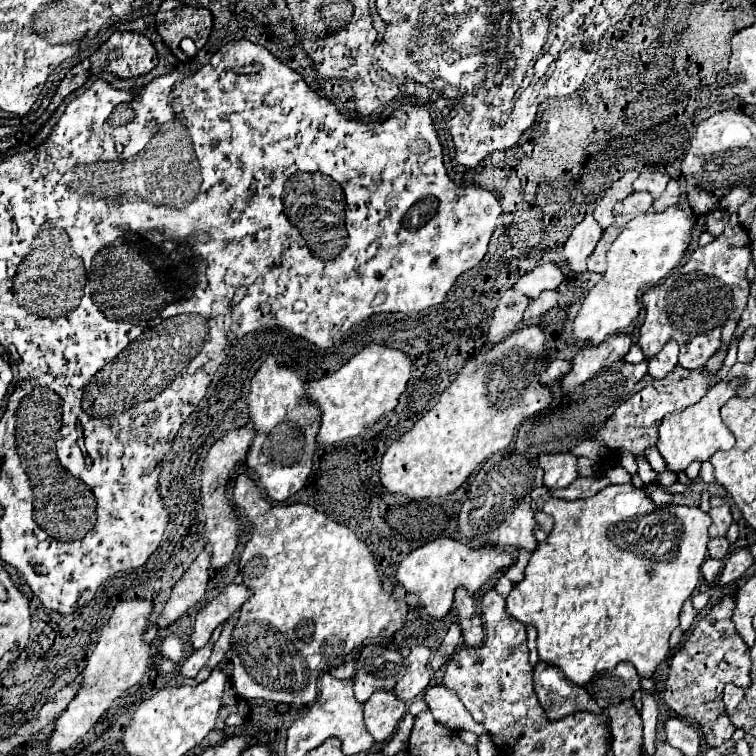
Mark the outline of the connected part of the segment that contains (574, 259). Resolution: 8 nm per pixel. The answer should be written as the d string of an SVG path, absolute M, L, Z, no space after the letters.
M588 215L582 223L578 223L574 227L574 231L570 233L570 237L564 245L564 255L566 255L566 261L574 275L586 271L586 259L592 255L602 233L604 233L604 229L596 223L596 219L592 215Z

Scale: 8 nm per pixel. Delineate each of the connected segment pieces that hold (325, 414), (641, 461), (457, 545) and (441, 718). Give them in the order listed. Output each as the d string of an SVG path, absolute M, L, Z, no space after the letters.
M368 345L358 355L354 355L346 365L342 365L336 373L312 381L308 385L306 397L322 407L322 425L318 433L318 443L340 443L344 439L362 435L368 427L372 427L382 415L390 413L398 397L404 393L410 381L412 361L408 353L382 347L382 345Z
M638 456L635 459L638 466L637 472L641 480L646 484L653 483L657 472L651 468L645 456Z
M440 537L434 539L416 551L412 551L398 567L396 579L406 587L406 591L416 593L428 611L430 617L442 619L452 607L454 591L456 587L464 587L470 593L478 591L494 573L498 573L504 567L512 565L512 555L500 547L484 545L484 547L474 547L470 543L462 543L450 537Z
M434 685L430 689L426 689L424 693L424 699L428 701L430 705L430 713L436 717L438 723L442 723L444 727L448 729L454 729L454 731L472 731L476 735L482 735L486 733L482 729L480 723L476 723L472 719L472 715L468 713L468 709L462 705L462 701L458 699L458 695L448 689L446 685Z

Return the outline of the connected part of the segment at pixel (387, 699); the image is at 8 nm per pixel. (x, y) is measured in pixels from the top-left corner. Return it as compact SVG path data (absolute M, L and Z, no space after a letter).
M376 691L364 703L366 727L378 743L386 741L394 733L404 713L406 713L406 703L400 701L394 691Z

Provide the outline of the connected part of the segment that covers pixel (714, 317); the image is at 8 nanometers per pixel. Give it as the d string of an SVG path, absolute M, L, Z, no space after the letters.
M730 217L724 233L712 243L698 247L688 263L680 265L662 285L644 293L642 303L646 321L640 329L638 345L644 355L654 357L668 339L680 345L680 365L684 369L702 367L712 353L720 347L720 331L728 319L738 321L746 309L750 283L746 279L746 267L752 257L750 235L740 225L738 217Z

